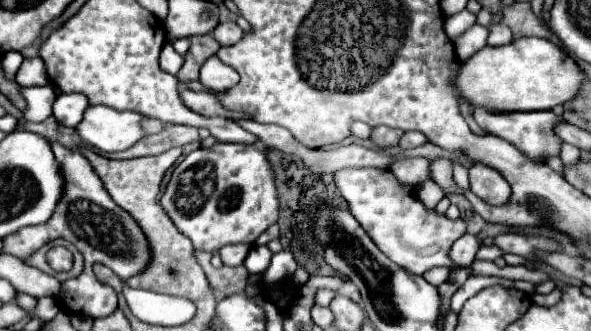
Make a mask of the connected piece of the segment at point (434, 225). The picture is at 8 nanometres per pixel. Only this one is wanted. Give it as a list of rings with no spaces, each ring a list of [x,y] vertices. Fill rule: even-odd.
[[[348,168],[336,172],[334,182],[340,194],[346,198],[352,216],[360,222],[374,244],[398,266],[410,270],[412,274],[424,274],[436,266],[456,270],[456,264],[448,254],[454,240],[466,234],[466,222],[462,218],[450,220],[436,210],[424,208],[424,204],[412,192],[408,192],[390,170]]]

